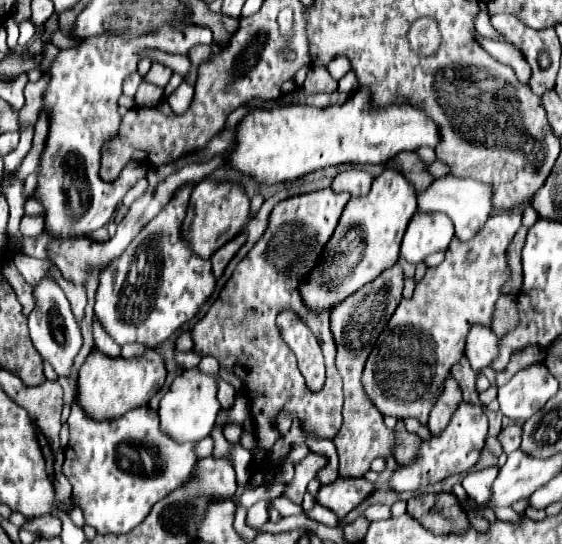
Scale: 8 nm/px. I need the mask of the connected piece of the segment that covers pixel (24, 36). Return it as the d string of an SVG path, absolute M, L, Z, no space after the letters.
M29 19L23 21L23 23L19 23L19 41L17 41L17 45L25 47L31 41L33 33L35 33L35 27L33 27L33 23Z

